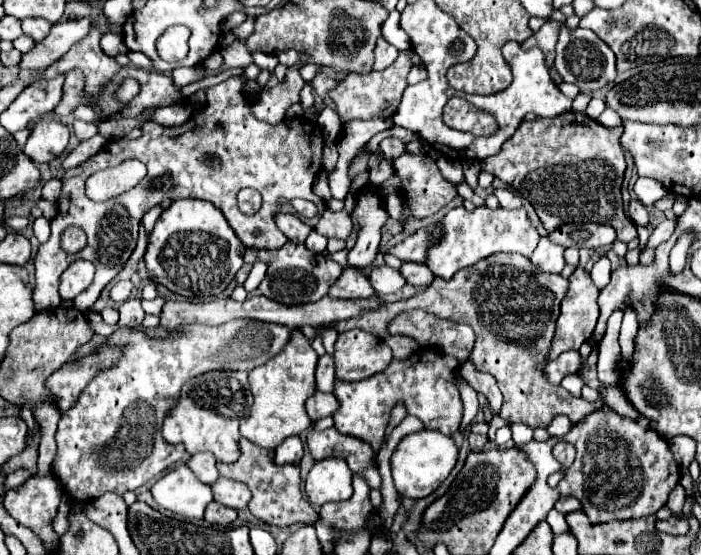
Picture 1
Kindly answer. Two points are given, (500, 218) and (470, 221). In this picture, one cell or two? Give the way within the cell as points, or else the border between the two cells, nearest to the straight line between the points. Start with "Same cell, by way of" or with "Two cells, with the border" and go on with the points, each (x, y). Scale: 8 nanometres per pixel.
Same cell, by way of (486, 215)

